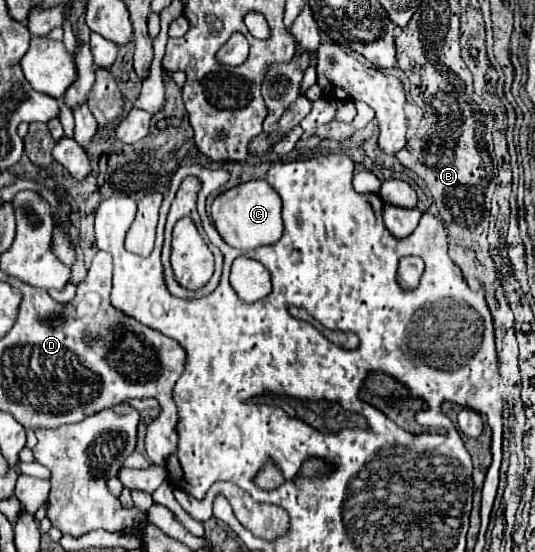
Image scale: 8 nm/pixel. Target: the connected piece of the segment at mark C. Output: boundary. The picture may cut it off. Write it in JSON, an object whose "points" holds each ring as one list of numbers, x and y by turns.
{"points":[[250,180,222,192,212,202,212,220,226,244,240,250,252,250,258,246,274,244,282,236,280,208,280,196,274,192,274,188,268,186,266,180]]}

